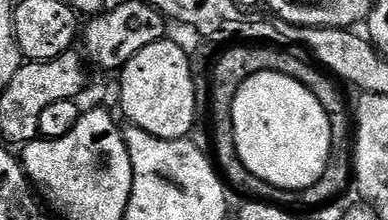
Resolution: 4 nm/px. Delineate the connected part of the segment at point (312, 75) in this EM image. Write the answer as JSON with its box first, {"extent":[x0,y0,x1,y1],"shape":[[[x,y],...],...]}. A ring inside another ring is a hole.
{"extent":[211,45,337,143],"shape":[[[238,45],[239,47],[231,47],[219,60],[215,63],[215,68],[211,71],[211,132],[213,139],[223,139],[223,143],[227,143],[227,139],[234,139],[233,133],[233,101],[237,97],[237,93],[245,85],[245,81],[249,81],[249,77],[253,77],[257,73],[265,73],[266,71],[276,71],[282,75],[293,77],[293,81],[297,81],[301,85],[305,85],[305,89],[309,89],[309,93],[313,93],[313,97],[319,99],[319,87],[327,87],[327,91],[332,91],[337,86],[336,80],[330,74],[324,73],[314,62],[302,59],[299,55],[294,55],[294,50],[284,49],[282,46],[268,47],[266,45]]]}

